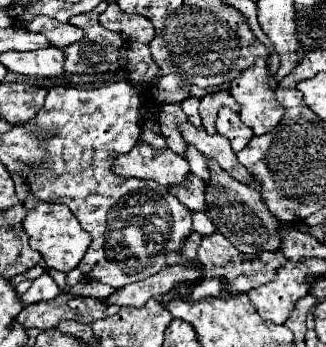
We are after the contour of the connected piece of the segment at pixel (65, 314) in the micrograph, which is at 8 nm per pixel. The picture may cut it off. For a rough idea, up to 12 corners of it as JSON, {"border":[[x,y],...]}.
{"border":[[58,294],[24,306],[24,328],[54,328],[60,320],[92,324],[122,306],[100,298]]}

